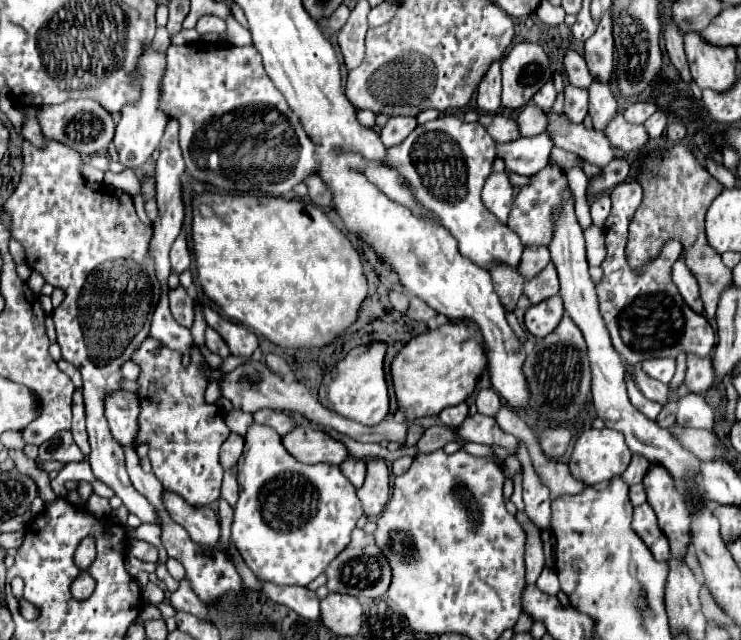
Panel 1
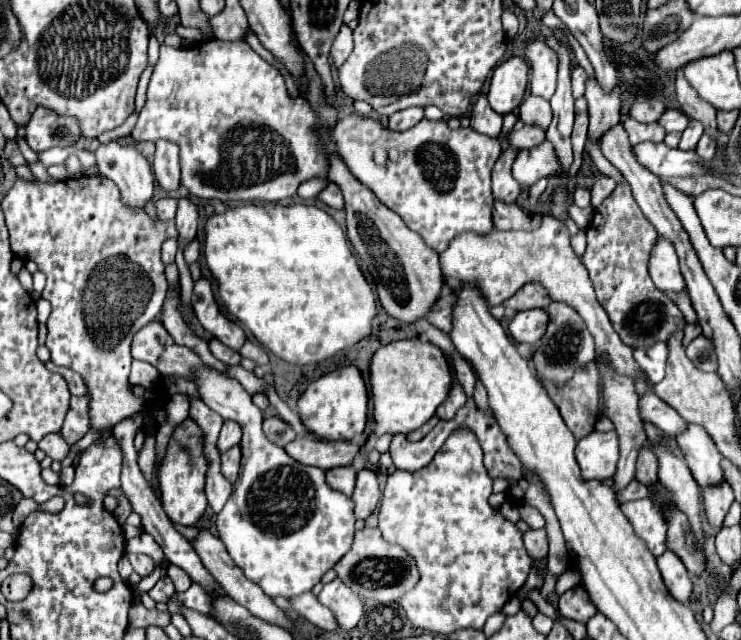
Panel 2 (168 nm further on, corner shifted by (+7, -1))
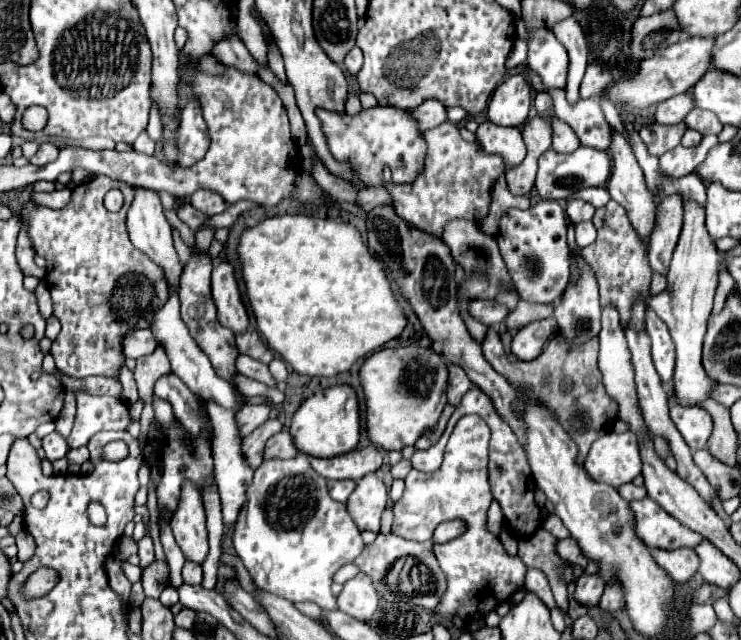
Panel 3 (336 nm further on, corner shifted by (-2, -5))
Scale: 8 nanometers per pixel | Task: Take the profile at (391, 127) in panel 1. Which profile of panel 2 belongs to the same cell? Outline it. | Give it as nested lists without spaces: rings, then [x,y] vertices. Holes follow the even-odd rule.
[[[412,106],[412,108],[404,108],[400,112],[394,112],[388,120],[388,128],[390,130],[398,130],[404,132],[408,128],[412,128],[414,124],[418,124],[424,118],[424,108],[420,106]]]

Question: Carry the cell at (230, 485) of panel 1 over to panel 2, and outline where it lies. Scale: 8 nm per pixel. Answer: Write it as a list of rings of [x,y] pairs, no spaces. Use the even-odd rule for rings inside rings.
[[[236,444],[236,446],[232,446],[230,450],[222,452],[222,474],[224,474],[230,482],[234,482],[234,480],[238,478],[240,458],[242,458],[242,454],[240,454],[240,444]]]

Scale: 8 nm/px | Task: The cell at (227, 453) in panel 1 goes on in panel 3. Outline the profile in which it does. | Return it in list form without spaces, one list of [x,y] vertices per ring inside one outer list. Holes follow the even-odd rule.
[[[245,404],[243,410],[237,412],[237,428],[241,438],[245,438],[247,434],[251,434],[255,428],[259,428],[271,414],[271,408],[267,404]]]

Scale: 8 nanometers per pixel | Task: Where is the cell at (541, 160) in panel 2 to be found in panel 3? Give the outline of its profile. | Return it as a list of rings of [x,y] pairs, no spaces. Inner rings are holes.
[[[579,146],[571,154],[557,154],[553,150],[547,150],[539,158],[539,170],[535,180],[535,190],[543,200],[565,200],[567,196],[589,188],[589,186],[601,186],[611,174],[611,158],[607,152],[599,152],[593,148]]]

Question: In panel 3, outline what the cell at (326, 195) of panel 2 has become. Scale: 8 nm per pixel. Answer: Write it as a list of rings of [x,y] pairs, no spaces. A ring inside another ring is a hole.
[[[363,188],[363,190],[359,190],[359,194],[357,194],[357,200],[355,200],[355,206],[357,208],[361,208],[363,212],[369,212],[371,208],[375,208],[375,206],[379,206],[379,204],[389,204],[391,202],[391,198],[389,198],[389,194],[387,194],[387,190],[385,188]]]

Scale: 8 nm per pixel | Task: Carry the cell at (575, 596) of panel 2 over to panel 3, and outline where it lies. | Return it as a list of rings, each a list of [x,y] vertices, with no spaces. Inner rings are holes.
[[[583,574],[575,582],[575,602],[585,608],[595,608],[599,604],[603,590],[605,590],[605,584],[597,574],[593,574],[593,576]]]

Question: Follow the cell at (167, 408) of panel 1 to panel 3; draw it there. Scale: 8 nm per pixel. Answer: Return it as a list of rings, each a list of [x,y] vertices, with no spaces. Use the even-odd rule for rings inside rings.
[[[183,482],[179,506],[171,518],[173,536],[183,550],[185,558],[201,564],[207,556],[207,526],[201,492],[193,482]]]

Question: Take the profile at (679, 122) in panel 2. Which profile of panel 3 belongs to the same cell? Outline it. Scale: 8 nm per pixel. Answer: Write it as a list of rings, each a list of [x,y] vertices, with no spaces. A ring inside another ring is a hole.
[[[693,108],[683,122],[687,122],[689,130],[697,130],[701,134],[719,134],[723,128],[723,124],[717,120],[715,114],[699,108]]]

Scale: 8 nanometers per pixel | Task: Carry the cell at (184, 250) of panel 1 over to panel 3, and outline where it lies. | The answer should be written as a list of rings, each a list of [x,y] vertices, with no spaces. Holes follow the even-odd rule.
[[[199,190],[199,192],[195,192],[195,194],[189,198],[189,202],[191,202],[191,206],[193,206],[195,210],[199,210],[199,212],[203,212],[203,214],[207,214],[207,216],[211,216],[211,214],[221,214],[221,212],[225,210],[225,200],[223,200],[219,194],[209,192],[209,190]]]

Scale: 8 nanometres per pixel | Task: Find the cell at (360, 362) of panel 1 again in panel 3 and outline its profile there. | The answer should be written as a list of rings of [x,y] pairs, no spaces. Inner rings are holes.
[[[343,384],[313,394],[295,412],[289,432],[293,436],[295,446],[309,456],[331,458],[355,450],[361,438],[361,414],[359,414],[357,392],[351,386]]]

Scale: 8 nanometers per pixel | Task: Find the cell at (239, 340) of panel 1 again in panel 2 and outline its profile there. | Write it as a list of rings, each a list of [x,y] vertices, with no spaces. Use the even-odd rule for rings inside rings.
[[[200,278],[198,282],[194,282],[192,304],[194,304],[194,312],[196,312],[198,320],[200,320],[200,324],[214,338],[224,342],[232,350],[238,350],[242,346],[242,342],[246,342],[244,330],[238,324],[234,324],[232,320],[228,320],[220,312],[218,302],[214,298],[214,290],[212,290],[212,280],[210,278]]]

